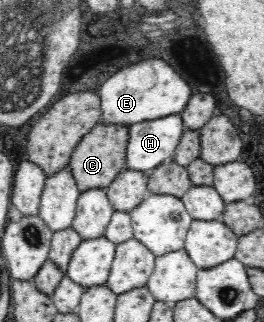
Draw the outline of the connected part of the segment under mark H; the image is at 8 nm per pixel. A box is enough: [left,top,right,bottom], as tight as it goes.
[125,114,184,174]

